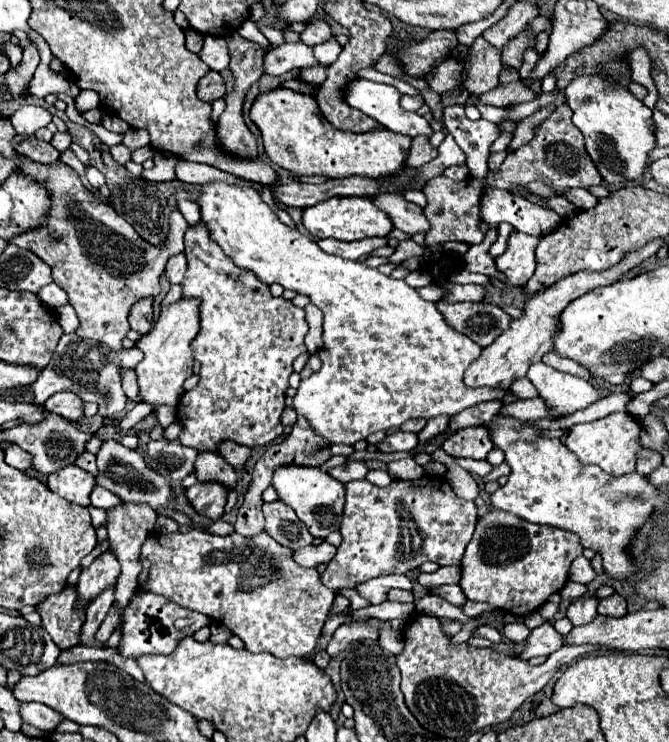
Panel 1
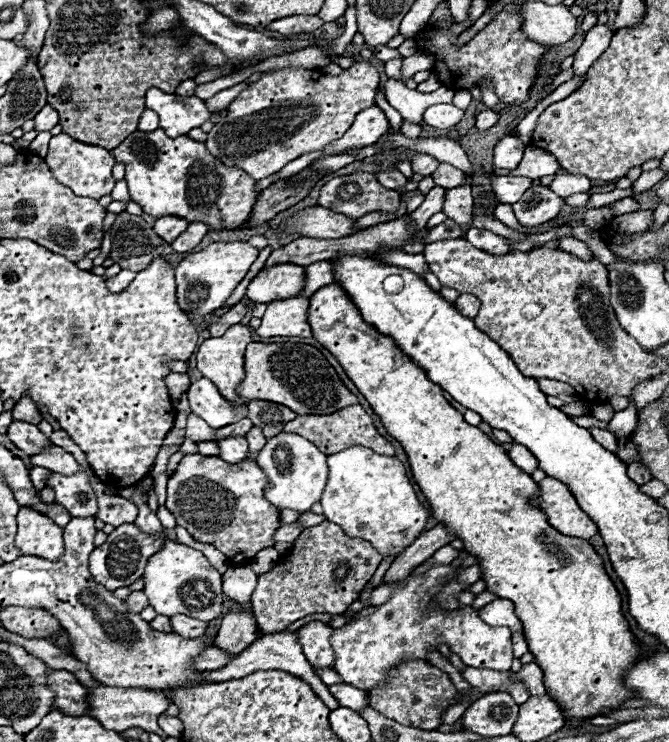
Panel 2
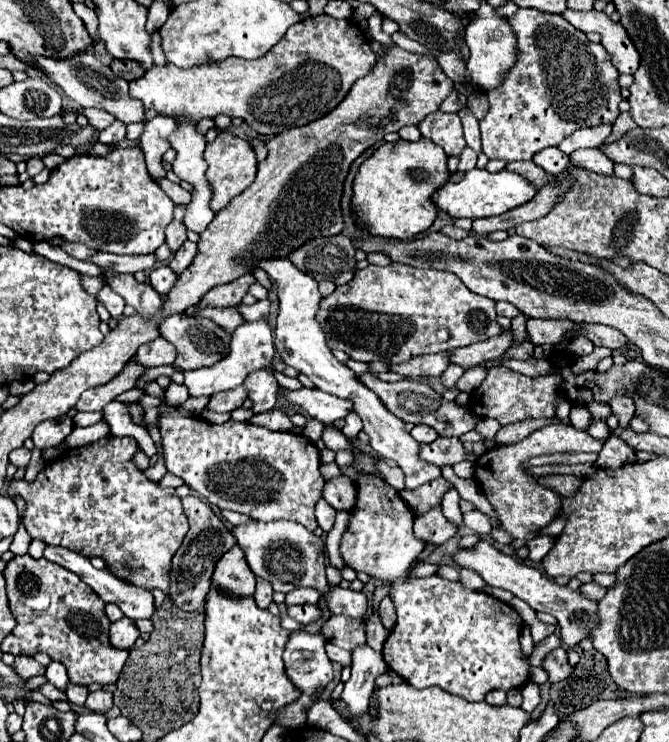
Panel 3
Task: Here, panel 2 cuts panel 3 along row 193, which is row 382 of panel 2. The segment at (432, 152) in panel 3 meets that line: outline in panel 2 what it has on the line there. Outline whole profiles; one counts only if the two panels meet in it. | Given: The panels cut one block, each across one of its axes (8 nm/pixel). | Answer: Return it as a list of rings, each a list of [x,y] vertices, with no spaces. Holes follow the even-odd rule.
[[[338,284],[322,286],[312,294],[308,324],[312,326],[314,338],[334,354],[348,378],[368,400],[386,432],[404,448],[412,476],[430,502],[436,522],[444,524],[448,534],[456,536],[464,544],[464,550],[478,558],[486,590],[514,602],[516,616],[524,624],[530,652],[544,670],[548,694],[560,702],[568,720],[576,726],[604,710],[618,710],[624,700],[632,698],[622,680],[624,670],[638,662],[642,650],[622,614],[620,594],[594,548],[586,540],[564,536],[550,526],[544,510],[532,504],[540,496],[538,482],[534,482],[530,474],[516,470],[502,446],[494,444],[480,428],[468,424],[444,398],[444,390],[432,384],[426,370],[406,356],[390,336],[380,334],[372,324],[364,322],[352,298]]]

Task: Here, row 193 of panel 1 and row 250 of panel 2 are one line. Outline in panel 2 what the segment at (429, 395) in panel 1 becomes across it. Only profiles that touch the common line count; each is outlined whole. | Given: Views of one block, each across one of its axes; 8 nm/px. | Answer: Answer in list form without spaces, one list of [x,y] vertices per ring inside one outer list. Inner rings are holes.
[[[212,242],[204,250],[188,254],[176,266],[176,296],[184,314],[190,316],[192,312],[192,316],[208,316],[222,308],[256,258],[258,250],[248,242]]]

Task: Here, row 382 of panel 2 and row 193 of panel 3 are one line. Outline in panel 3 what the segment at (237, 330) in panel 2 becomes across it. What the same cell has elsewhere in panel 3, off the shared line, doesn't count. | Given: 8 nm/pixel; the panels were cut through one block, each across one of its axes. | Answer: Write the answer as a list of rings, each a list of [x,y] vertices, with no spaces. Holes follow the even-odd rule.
[[[220,130],[216,140],[206,144],[204,160],[208,162],[206,176],[208,176],[208,182],[212,184],[212,190],[214,190],[214,196],[212,196],[212,202],[210,202],[214,212],[220,212],[222,208],[226,208],[228,202],[234,196],[244,192],[254,182],[254,176],[256,176],[256,154],[252,152],[252,146],[248,144],[248,140],[242,140],[242,138],[234,136],[234,134],[230,134],[228,130]]]

